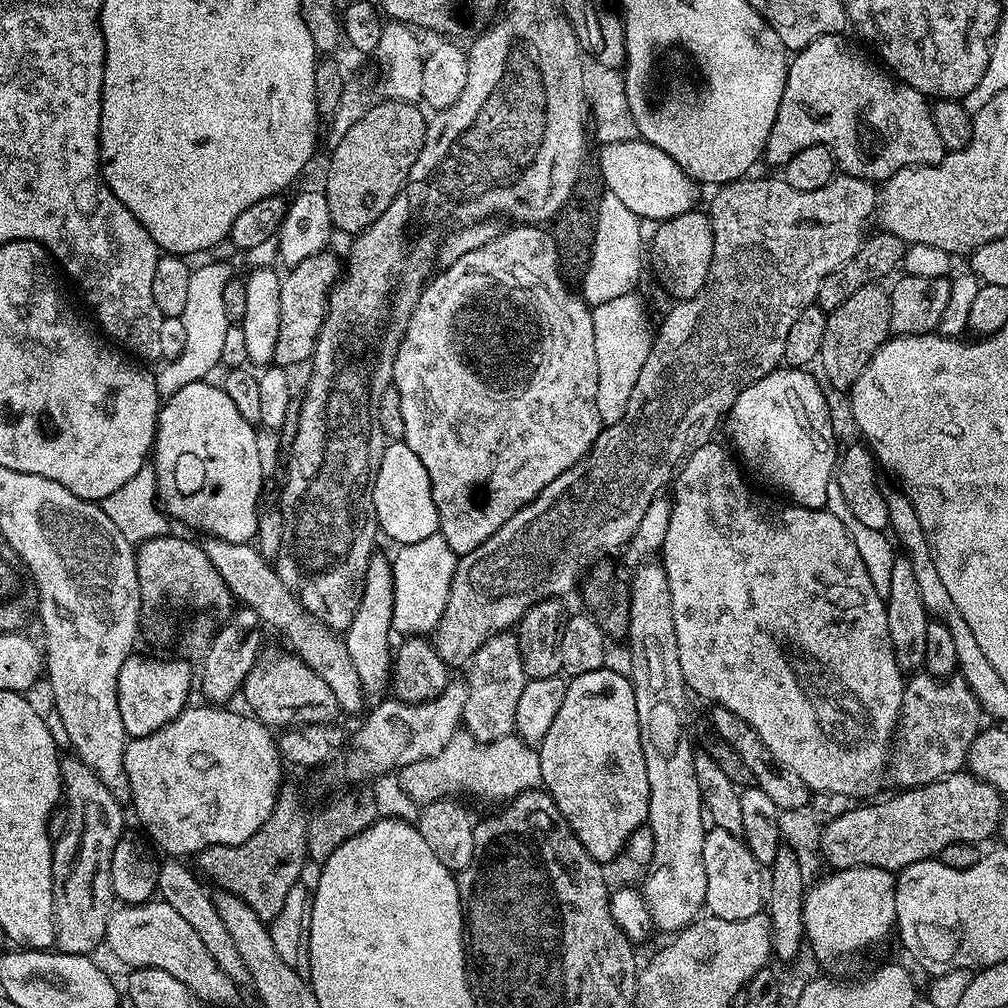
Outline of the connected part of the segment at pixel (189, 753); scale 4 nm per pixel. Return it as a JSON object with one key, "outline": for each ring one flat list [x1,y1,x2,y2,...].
{"outline":[[228,706,203,707,185,708,178,718,154,730,154,734,131,737,124,748,130,805,145,828,147,839,172,858,188,858,210,846,246,842,270,818,282,787,282,757,273,729,251,714,231,712]]}

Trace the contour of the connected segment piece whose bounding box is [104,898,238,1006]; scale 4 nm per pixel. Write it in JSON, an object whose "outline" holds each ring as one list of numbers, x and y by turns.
{"outline":[[153,898,146,904,117,907,108,915,104,944,122,963,133,968,166,970,185,984,205,1005,232,1004,236,1000,237,985,206,954,206,946,194,934,189,924,165,900]]}

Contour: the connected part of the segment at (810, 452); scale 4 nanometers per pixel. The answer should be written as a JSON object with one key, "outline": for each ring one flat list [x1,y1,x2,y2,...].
{"outline":[[781,366,758,378,758,382,746,386,746,390,738,394,734,406,728,411,726,428,728,424,728,436,733,444,731,447,742,461,743,467,749,473,752,471,758,479,765,480,773,488,773,493,803,508,826,509,826,486,834,478,838,447,836,448,836,432,832,429,832,412,828,409,828,400,824,397,819,382,810,373,803,368]]}

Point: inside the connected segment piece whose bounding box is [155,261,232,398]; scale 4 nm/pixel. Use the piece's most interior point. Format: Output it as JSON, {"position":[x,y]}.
{"position":[204,319]}

